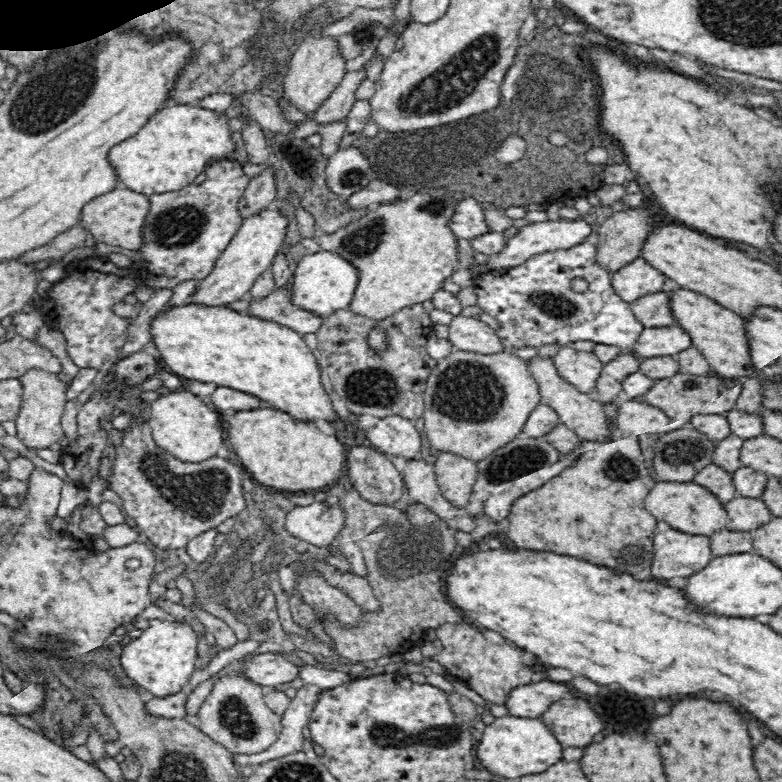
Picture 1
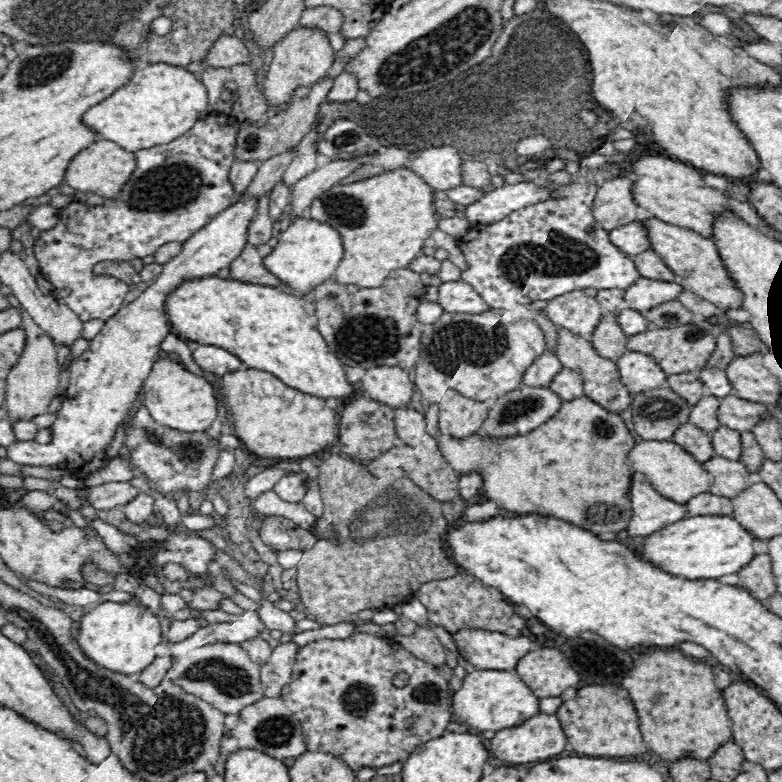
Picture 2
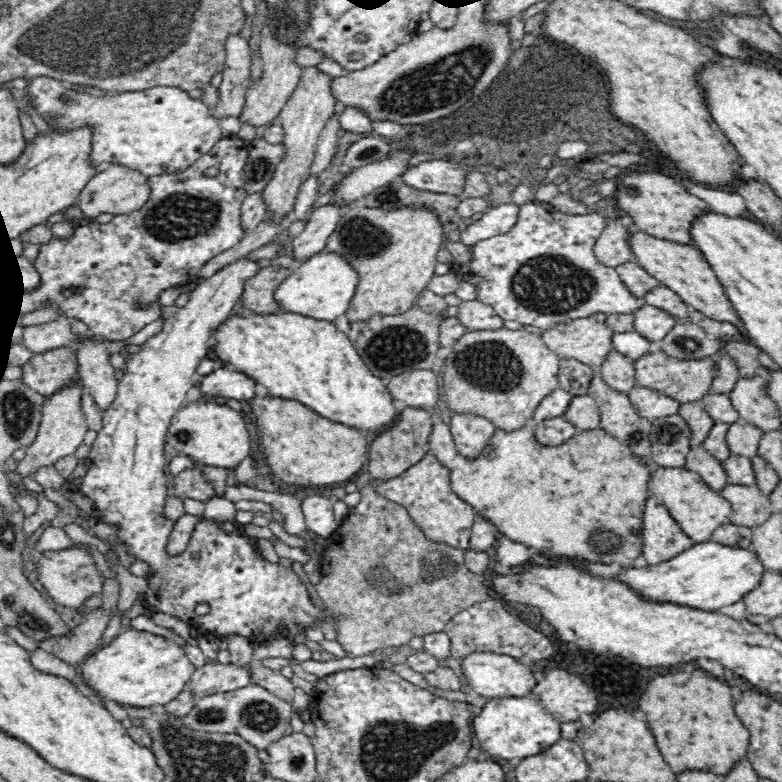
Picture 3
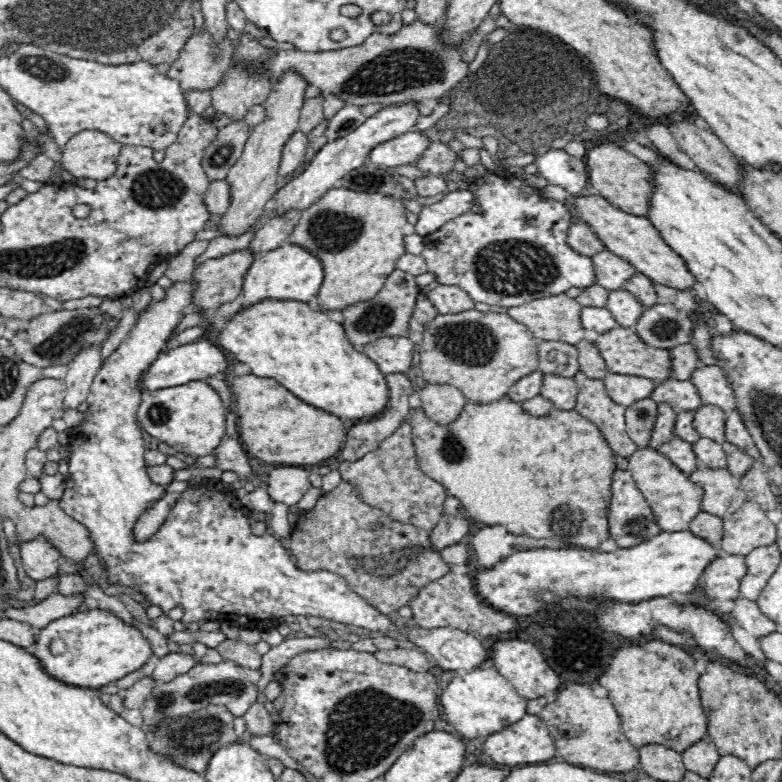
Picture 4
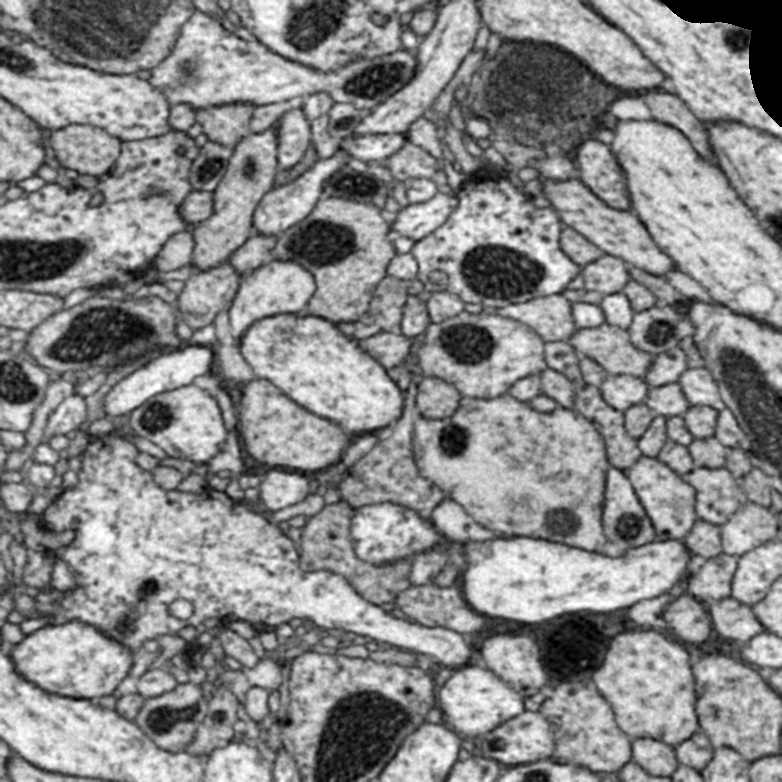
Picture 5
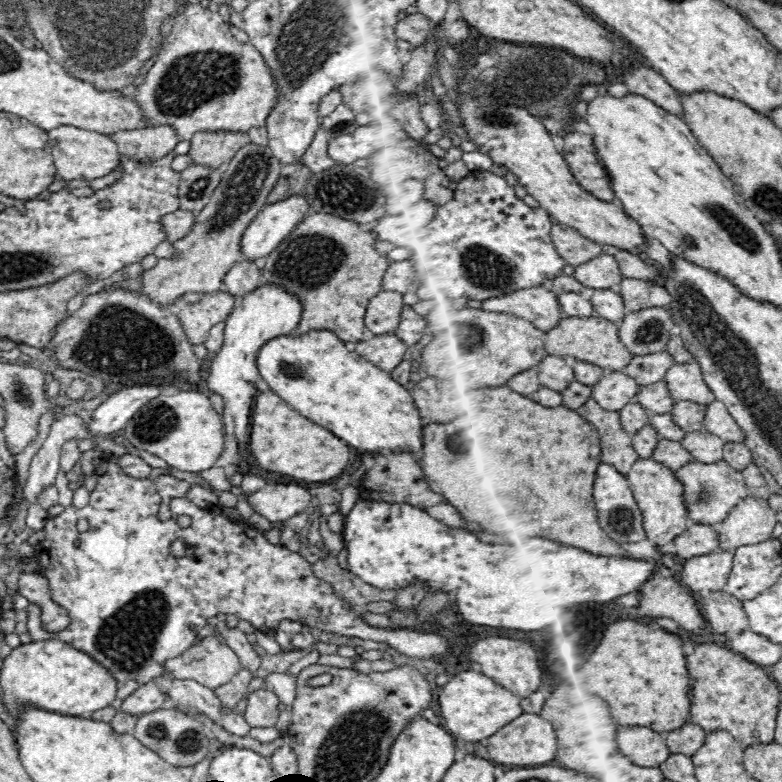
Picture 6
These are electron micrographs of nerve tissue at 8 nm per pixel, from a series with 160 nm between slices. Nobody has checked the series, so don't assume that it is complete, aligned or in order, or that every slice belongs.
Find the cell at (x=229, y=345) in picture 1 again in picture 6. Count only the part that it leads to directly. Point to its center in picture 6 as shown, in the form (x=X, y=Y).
(x=335, y=388)

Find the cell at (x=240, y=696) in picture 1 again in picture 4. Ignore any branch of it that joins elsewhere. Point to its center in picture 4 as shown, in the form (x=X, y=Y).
(x=227, y=684)

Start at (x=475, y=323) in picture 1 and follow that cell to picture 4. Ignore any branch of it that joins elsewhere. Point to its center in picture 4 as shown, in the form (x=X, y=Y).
(x=447, y=299)

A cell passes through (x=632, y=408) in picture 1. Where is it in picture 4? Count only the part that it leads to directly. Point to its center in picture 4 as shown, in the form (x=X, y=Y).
(x=625, y=389)

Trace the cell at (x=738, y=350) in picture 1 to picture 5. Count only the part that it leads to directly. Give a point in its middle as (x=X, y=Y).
(x=618, y=233)

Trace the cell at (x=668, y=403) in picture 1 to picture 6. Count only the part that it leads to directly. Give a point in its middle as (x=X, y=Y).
(x=589, y=338)

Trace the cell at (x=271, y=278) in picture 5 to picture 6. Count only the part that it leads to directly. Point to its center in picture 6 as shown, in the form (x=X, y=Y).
(x=267, y=314)

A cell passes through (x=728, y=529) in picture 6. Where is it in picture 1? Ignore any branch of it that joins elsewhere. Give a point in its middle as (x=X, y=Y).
(x=778, y=542)

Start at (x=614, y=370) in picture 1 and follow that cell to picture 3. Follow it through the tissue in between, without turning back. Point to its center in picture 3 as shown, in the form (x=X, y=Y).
(x=618, y=371)

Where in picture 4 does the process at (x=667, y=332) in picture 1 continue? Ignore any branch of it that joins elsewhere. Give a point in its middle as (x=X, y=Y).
(x=627, y=308)

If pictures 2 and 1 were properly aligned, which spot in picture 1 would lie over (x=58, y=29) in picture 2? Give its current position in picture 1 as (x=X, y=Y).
(x=60, y=75)

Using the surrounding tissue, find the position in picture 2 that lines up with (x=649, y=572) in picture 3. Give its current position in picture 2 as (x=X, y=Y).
(x=628, y=545)

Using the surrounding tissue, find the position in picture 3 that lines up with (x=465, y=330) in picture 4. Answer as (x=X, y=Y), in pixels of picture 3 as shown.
(x=487, y=353)

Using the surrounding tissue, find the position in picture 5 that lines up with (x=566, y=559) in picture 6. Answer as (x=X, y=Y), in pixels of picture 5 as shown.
(x=569, y=565)

